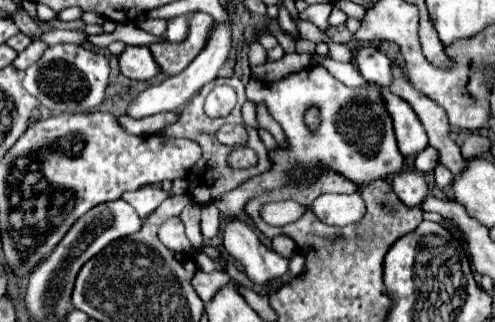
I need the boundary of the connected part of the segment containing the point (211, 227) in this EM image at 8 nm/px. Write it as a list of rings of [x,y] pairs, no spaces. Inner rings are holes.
[[[214,201],[200,205],[202,211],[202,221],[200,221],[200,229],[204,237],[216,237],[218,229],[220,229],[220,211],[214,205]]]

